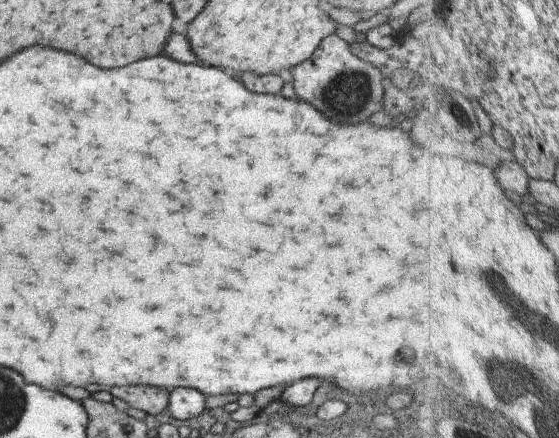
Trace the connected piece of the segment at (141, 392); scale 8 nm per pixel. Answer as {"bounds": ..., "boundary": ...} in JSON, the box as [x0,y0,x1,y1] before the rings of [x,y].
{"bounds":[109,385,169,415],"boundary":[[[129,385],[129,387],[113,387],[109,391],[113,397],[118,397],[129,407],[141,409],[149,415],[157,415],[167,407],[169,393],[157,387],[145,385]]]}

